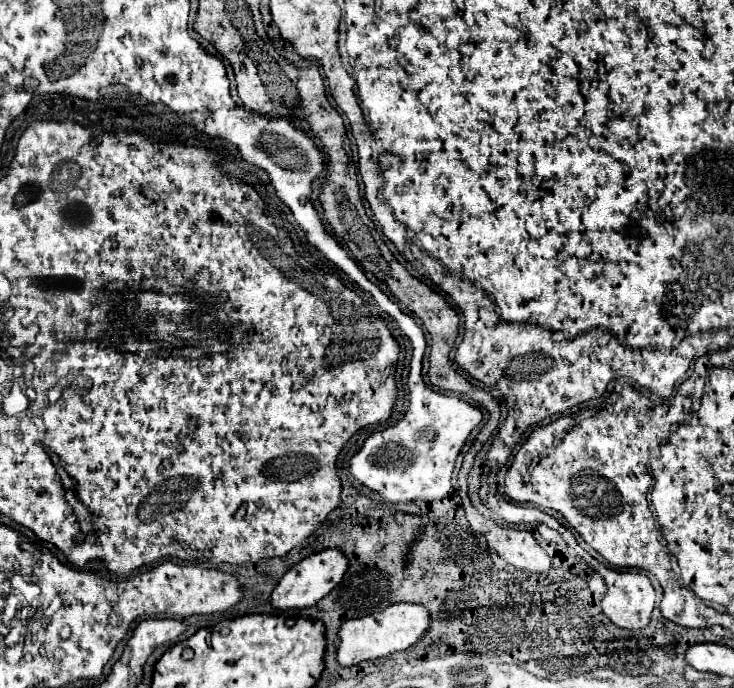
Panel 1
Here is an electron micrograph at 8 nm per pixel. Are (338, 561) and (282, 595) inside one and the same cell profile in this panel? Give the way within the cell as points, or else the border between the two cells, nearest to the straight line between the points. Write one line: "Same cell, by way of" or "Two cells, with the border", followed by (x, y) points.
Same cell, by way of (312, 576), (290, 600)

